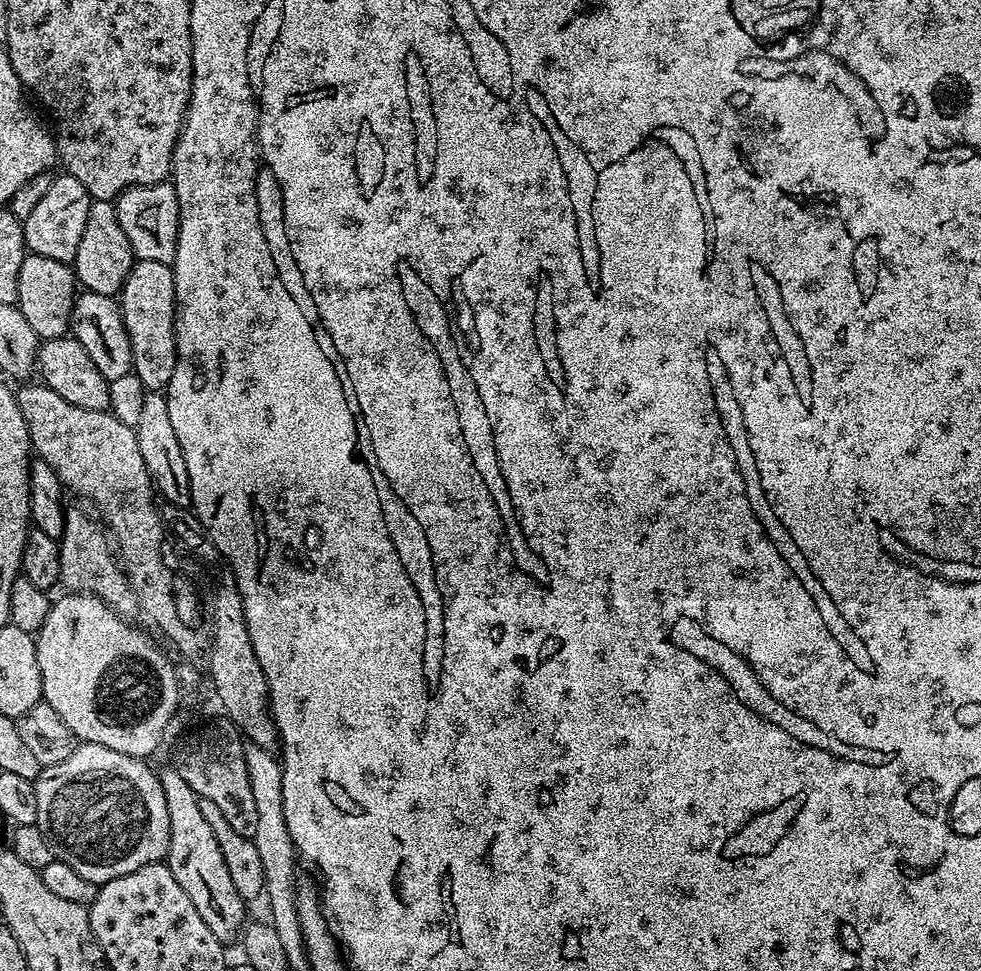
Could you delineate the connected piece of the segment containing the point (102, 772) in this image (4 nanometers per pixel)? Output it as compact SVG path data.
M87 742L75 745L68 758L57 765L41 767L35 781L38 794L38 818L35 824L46 834L55 859L66 862L78 870L82 878L98 886L122 874L130 874L147 864L161 863L167 857L170 846L170 814L166 810L166 794L162 794L157 769L139 756L118 754L106 746Z

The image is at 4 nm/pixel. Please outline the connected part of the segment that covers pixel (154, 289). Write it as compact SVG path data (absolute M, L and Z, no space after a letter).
M136 260L126 278L124 289L118 294L118 303L126 326L126 334L130 338L132 371L143 382L145 389L167 389L170 378L174 378L174 366L176 365L176 283L172 265Z

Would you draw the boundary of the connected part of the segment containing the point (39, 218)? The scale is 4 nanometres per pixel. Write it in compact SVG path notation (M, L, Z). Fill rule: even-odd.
M67 174L52 176L50 190L42 194L37 208L30 218L22 221L24 225L24 246L33 256L54 258L54 262L71 265L78 254L78 242L82 242L82 230L86 230L86 218L90 214L93 198L78 182L78 178Z

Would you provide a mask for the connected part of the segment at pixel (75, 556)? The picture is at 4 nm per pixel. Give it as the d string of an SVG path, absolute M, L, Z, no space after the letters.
M69 507L66 511L64 535L60 537L60 584L69 593L86 592L106 602L125 618L137 611L136 595L128 585L123 567L110 543L109 533L95 515L87 516L80 508Z

